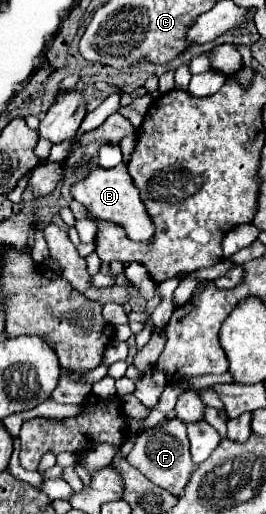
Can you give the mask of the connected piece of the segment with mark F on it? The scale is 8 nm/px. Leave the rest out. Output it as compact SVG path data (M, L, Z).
M174 417L170 421L166 421L164 425L158 425L154 429L144 429L136 435L136 445L128 455L128 463L132 467L136 467L146 479L150 479L154 485L180 495L182 489L186 487L192 469L196 467L190 459L190 451L188 451L188 437L186 437L186 425L182 419Z

